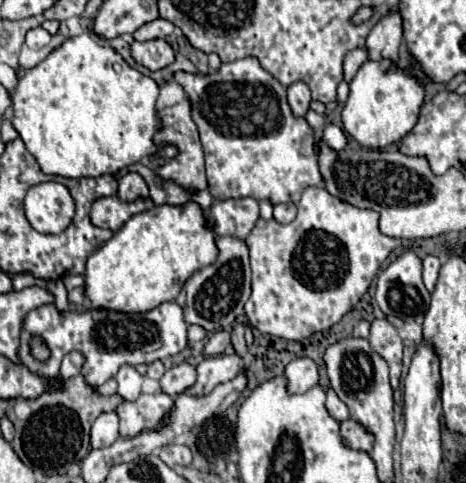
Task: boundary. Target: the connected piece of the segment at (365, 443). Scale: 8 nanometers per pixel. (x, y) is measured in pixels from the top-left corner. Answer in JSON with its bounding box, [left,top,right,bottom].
[339,420,373,452]

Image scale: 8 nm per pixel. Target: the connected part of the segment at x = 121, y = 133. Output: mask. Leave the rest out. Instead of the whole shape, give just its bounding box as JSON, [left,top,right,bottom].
[11,34,179,178]

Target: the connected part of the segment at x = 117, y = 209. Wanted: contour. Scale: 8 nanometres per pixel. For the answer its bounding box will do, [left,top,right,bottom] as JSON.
[89,196,153,232]

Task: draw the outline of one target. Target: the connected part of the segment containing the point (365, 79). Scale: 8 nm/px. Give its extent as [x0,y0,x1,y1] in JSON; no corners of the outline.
[343,60,423,150]

